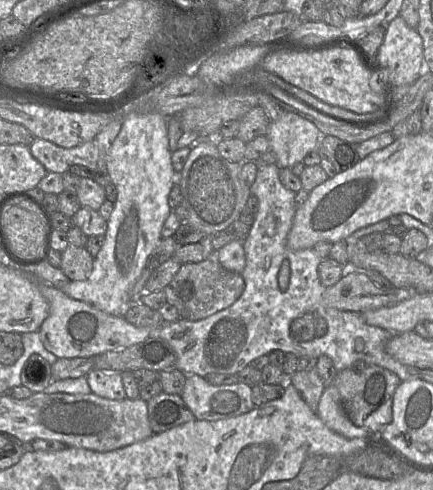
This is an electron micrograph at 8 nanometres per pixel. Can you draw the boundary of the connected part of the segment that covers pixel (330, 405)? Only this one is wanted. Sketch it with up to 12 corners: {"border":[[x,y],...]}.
{"border":[[333,384],[324,390],[317,410],[322,422],[347,438],[368,438],[344,412]]}

